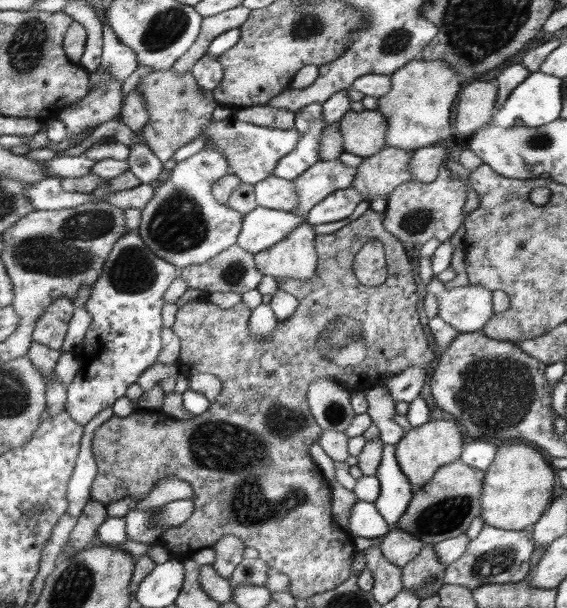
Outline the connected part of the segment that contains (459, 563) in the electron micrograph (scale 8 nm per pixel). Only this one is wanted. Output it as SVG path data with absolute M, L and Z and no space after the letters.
M485 524L480 533L468 542L466 552L446 566L443 584L461 586L472 591L486 585L519 583L525 580L529 572L533 549L532 533L497 529Z

